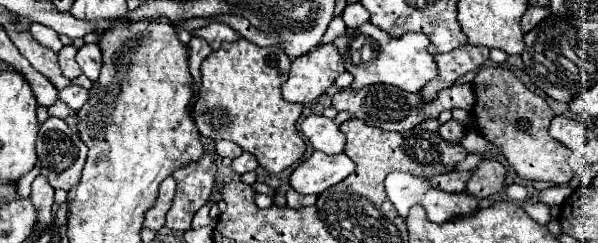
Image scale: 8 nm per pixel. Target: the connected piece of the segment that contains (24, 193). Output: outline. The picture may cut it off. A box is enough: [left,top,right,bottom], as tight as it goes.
[17,160,41,198]

